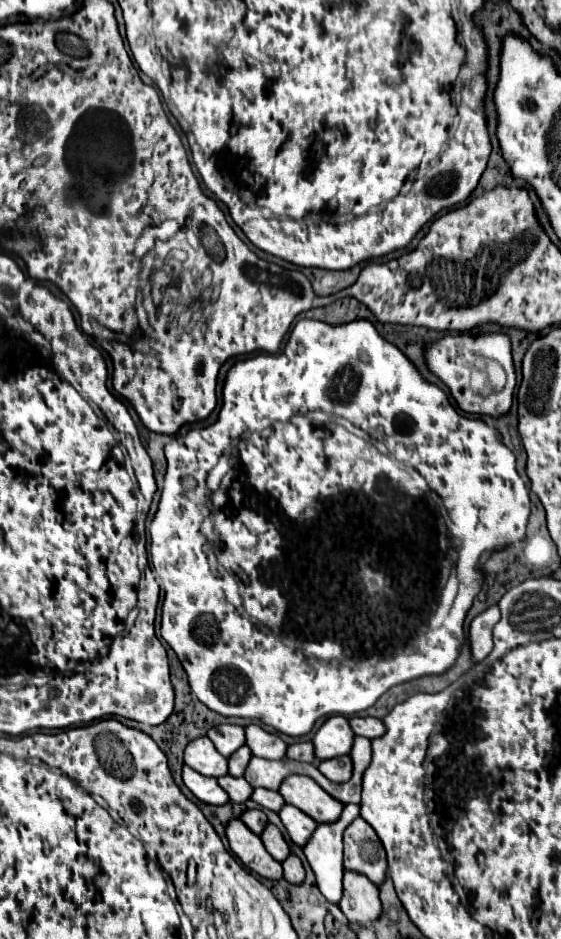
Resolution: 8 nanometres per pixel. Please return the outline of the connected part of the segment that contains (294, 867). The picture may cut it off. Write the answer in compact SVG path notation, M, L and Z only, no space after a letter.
M288 855L282 863L284 867L284 879L288 883L302 883L304 881L304 867L296 855Z

